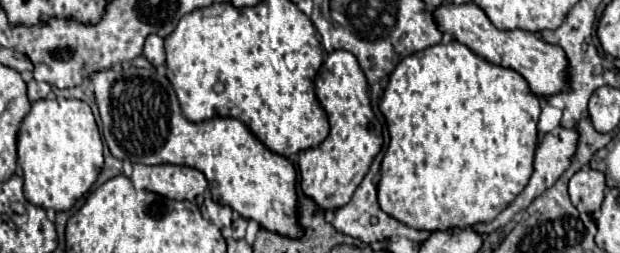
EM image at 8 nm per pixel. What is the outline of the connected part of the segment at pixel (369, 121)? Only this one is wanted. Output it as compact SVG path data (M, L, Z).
M329 53L315 77L315 89L317 99L329 117L331 133L319 147L299 153L299 169L303 193L327 211L349 203L357 185L367 175L371 161L381 151L383 127L371 109L369 83L353 53Z

